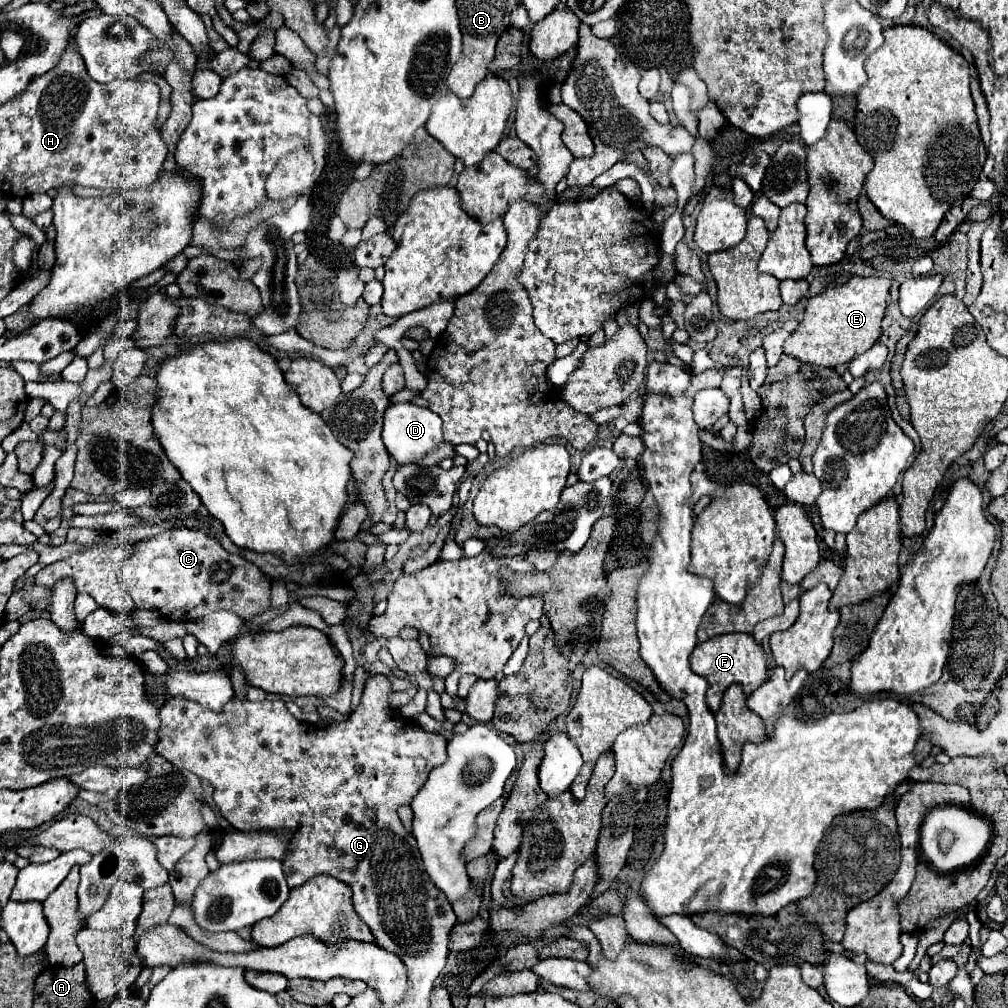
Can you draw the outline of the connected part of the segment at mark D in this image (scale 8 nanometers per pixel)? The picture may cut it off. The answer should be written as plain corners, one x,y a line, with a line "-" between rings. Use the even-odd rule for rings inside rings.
393,403
387,407
385,419
383,419
383,443
399,465
415,463
417,459
425,457
427,451
437,447
437,443
441,441
443,441
441,417
431,409
419,407
413,403

